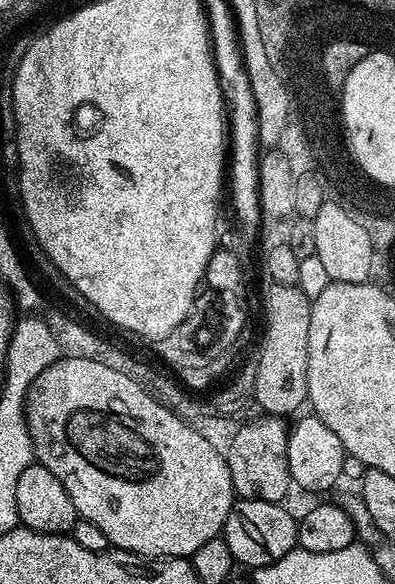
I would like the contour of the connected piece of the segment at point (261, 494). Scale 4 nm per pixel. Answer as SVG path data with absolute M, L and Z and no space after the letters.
M261 417L255 423L242 423L232 445L225 453L226 464L232 477L234 493L238 499L255 499L282 503L285 495L292 491L292 480L288 469L288 427L281 418Z

